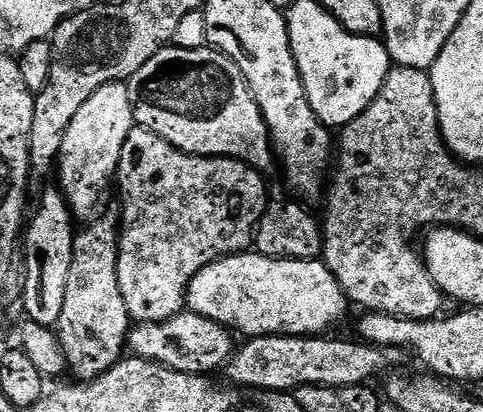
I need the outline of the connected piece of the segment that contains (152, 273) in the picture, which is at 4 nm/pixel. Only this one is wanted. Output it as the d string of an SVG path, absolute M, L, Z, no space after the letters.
M135 125L132 128L124 141L124 149L120 153L116 172L116 187L122 190L120 238L118 241L118 280L120 281L120 293L124 297L124 305L128 305L128 313L135 324L159 323L165 319L171 319L186 307L186 291L190 288L192 277L196 277L196 273L200 273L200 269L212 265L218 259L229 255L240 255L251 250L254 232L268 206L266 183L262 179L265 178L259 172L249 167L247 163L241 163L238 159L209 159L207 155L185 155L180 149L176 149L168 141L164 141L159 135L152 133L147 127Z

